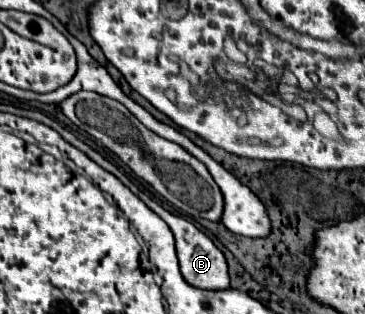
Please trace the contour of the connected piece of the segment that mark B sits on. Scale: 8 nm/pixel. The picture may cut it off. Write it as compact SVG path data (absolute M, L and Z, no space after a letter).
M153 206L153 210L167 222L167 226L171 228L171 232L175 236L179 270L181 270L181 276L185 278L185 282L191 284L191 286L197 286L197 288L205 288L205 290L225 290L225 288L229 288L227 262L225 262L225 256L221 254L221 250L187 218L169 214L167 210L163 210L159 206Z

